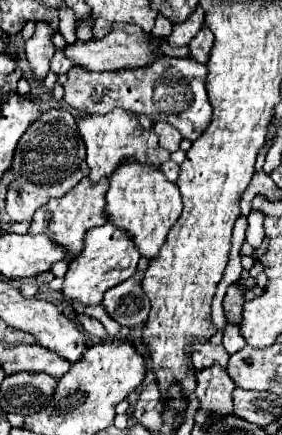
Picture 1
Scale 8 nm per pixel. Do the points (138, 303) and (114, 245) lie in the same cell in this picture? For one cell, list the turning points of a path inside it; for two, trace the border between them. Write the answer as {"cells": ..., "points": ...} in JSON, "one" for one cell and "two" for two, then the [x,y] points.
{"cells":"two","points":[[101,304],[104,295],[110,289],[113,289],[116,285],[122,284],[124,281],[126,281],[126,279],[133,277],[137,273]]}

